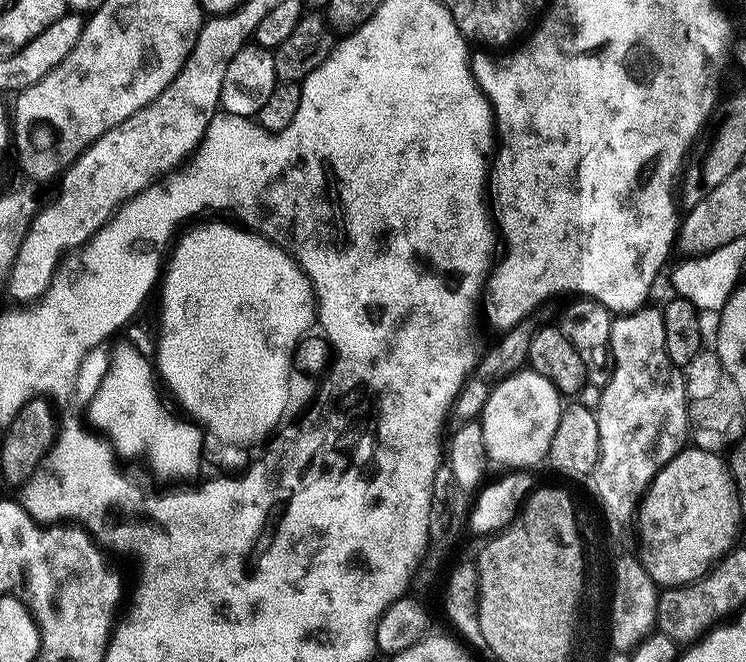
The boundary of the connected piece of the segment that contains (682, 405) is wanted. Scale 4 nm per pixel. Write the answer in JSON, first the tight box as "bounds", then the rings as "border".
{"bounds":[595,306,689,472],"border":[[[645,306],[635,312],[617,315],[612,321],[608,348],[612,352],[612,377],[600,389],[600,401],[595,409],[596,421],[604,428],[612,428],[616,436],[604,436],[612,440],[612,452],[624,456],[624,464],[608,464],[608,468],[632,468],[632,472],[650,469],[644,460],[644,444],[656,444],[660,440],[660,460],[668,464],[689,443],[688,386],[681,369],[670,362],[666,354],[666,330],[664,314],[659,307]]]}

